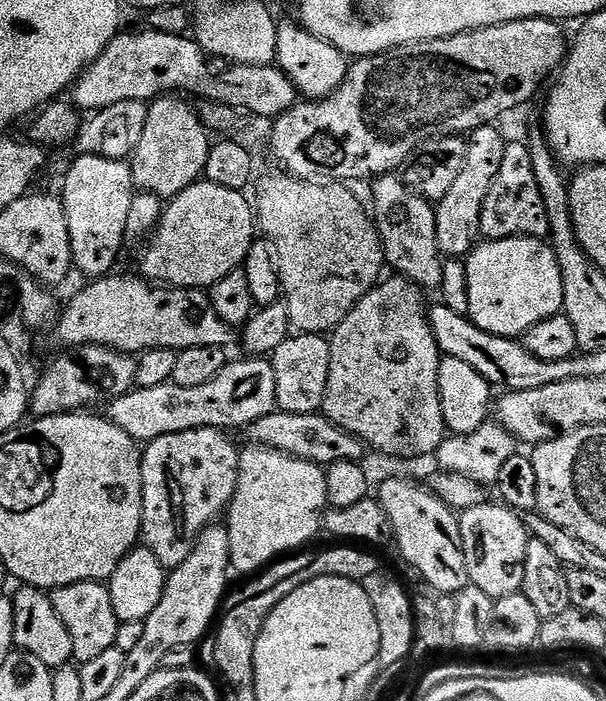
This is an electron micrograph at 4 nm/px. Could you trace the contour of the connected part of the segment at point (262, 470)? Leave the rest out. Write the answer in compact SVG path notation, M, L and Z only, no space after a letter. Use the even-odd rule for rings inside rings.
M248 446L241 451L238 486L226 509L231 567L235 571L255 574L315 538L329 507L324 473L321 465L274 448Z

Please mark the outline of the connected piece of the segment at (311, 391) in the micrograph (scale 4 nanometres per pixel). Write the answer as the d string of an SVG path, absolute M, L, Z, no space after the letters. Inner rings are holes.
M314 332L290 334L278 350L270 353L270 359L274 366L274 382L278 382L277 409L290 414L320 412L326 398L326 382L330 382L332 346L329 337Z

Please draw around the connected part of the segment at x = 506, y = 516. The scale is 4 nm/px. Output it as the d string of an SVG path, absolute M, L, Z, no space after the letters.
M500 502L463 509L459 517L460 543L464 545L471 584L486 590L486 594L493 598L521 591L526 574L526 546L530 539L525 521L513 509Z

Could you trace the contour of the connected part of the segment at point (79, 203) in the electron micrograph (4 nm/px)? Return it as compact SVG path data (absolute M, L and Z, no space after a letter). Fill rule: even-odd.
M77 155L76 161L68 168L64 176L64 192L62 199L66 210L66 224L70 226L70 250L72 262L77 269L88 275L88 278L99 278L109 275L120 256L120 251L126 248L126 217L130 215L130 202L134 195L132 182L132 165L127 159L115 160L102 156Z

